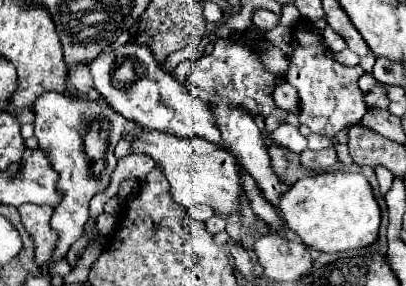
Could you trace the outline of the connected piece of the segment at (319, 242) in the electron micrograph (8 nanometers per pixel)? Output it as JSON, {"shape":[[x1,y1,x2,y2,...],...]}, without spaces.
{"shape":[[315,172,309,178,297,180,291,190,285,192,281,200,281,212,285,218,285,224,295,230,303,244,317,250,317,252,341,252,341,250,357,250,367,248,379,238,379,224,381,224,381,208,377,204,377,198,373,194,373,188,369,180,363,174,351,174,351,172]]}

